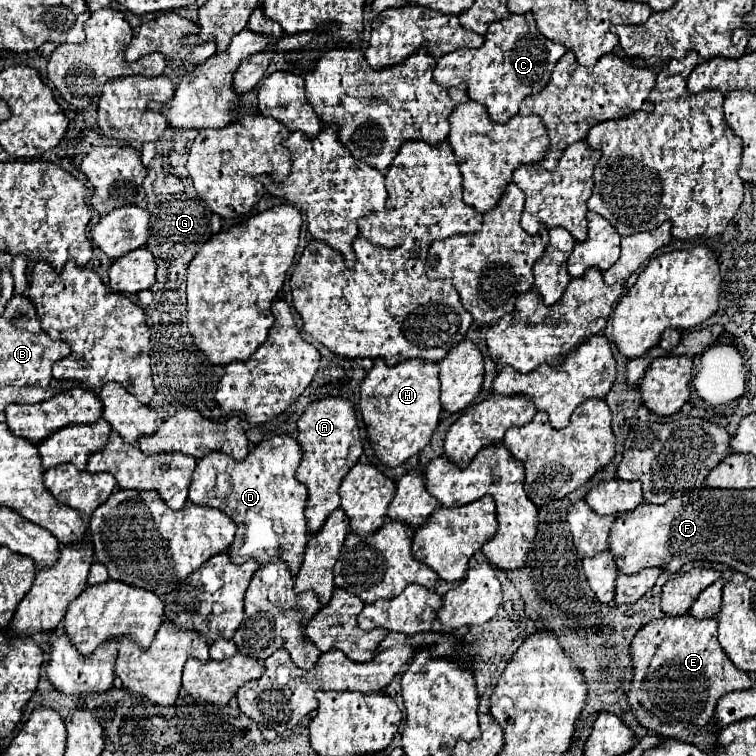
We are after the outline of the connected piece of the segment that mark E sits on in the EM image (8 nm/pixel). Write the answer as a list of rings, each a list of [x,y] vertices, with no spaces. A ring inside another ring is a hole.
[[[691,614],[675,618],[663,616],[659,620],[645,624],[631,642],[631,664],[633,664],[633,682],[627,698],[639,724],[665,738],[691,742],[707,752],[711,752],[711,748],[717,742],[717,730],[711,726],[717,700],[727,692],[747,690],[753,684],[749,674],[735,668],[729,656],[721,650],[717,642],[717,622],[713,618],[699,620]]]

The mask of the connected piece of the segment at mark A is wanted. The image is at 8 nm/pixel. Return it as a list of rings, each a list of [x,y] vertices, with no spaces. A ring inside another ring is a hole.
[[[329,396],[309,402],[297,422],[297,430],[297,440],[303,448],[303,460],[297,468],[297,480],[303,482],[309,490],[305,508],[307,528],[309,532],[317,532],[323,526],[325,518],[339,506],[341,480],[347,474],[347,468],[351,468],[363,452],[355,406],[349,398],[343,396]]]

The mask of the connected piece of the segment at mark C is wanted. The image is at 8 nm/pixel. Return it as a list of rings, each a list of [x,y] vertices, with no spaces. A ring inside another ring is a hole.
[[[531,12],[511,14],[507,20],[491,22],[481,48],[459,48],[441,56],[433,78],[447,88],[465,82],[469,86],[469,98],[483,104],[493,122],[507,122],[519,112],[519,102],[527,94],[535,94],[547,84],[555,62],[565,52],[567,48],[563,44],[555,44],[539,34]]]

